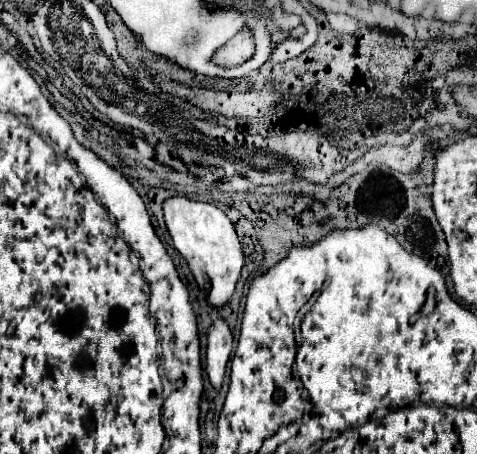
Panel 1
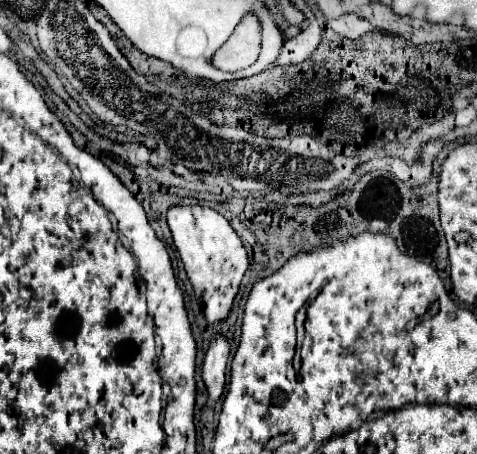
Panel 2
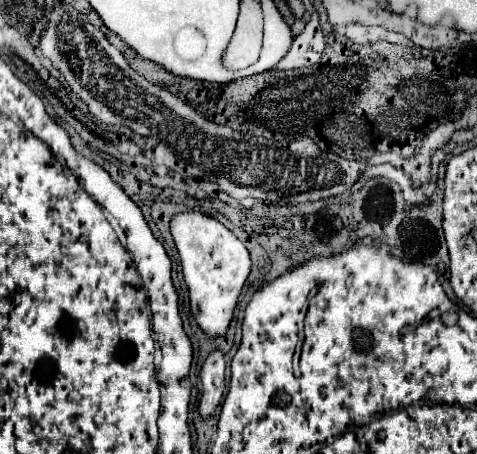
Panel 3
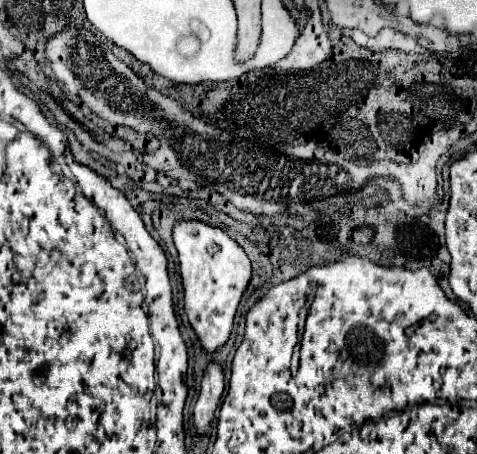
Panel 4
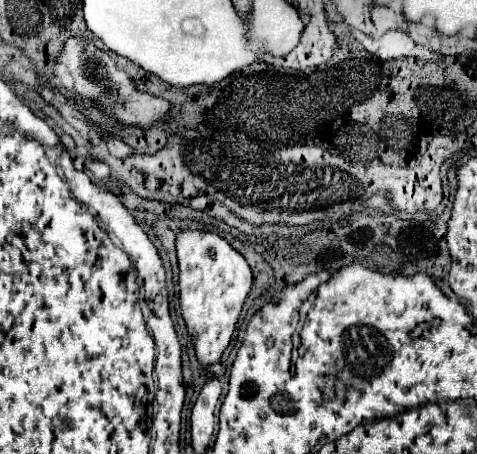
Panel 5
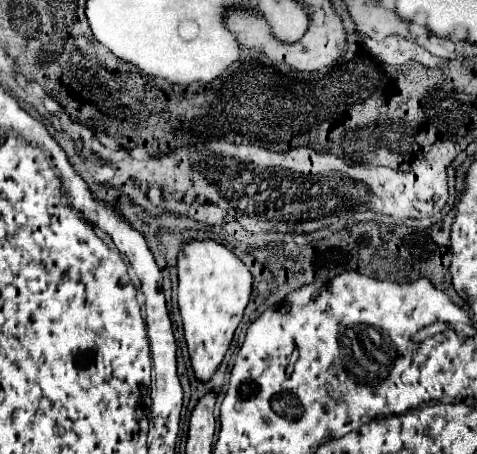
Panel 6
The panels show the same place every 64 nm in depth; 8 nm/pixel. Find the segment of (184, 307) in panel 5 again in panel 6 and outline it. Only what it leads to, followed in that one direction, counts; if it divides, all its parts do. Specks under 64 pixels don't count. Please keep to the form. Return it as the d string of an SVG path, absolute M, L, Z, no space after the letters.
M196 240L178 254L178 306L190 362L198 382L210 382L222 364L252 292L252 276L232 250L214 240Z

